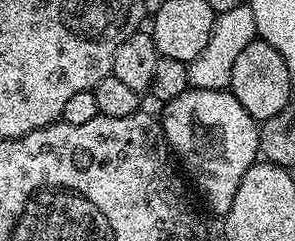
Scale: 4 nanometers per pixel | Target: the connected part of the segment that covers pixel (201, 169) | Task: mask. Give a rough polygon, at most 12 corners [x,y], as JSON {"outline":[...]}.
{"outline":[[190,87],[161,128],[211,211],[259,160],[258,121]]}

